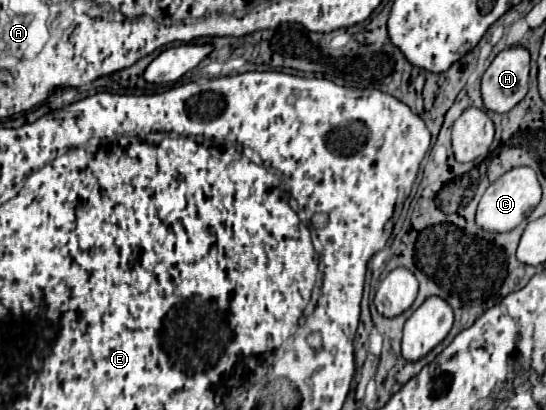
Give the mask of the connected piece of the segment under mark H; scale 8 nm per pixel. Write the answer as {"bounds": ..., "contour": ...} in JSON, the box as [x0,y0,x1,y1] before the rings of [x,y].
{"bounds":[482,47,530,113],"contour":[[[510,47],[496,55],[482,77],[482,99],[488,111],[508,113],[528,93],[530,53]]]}

